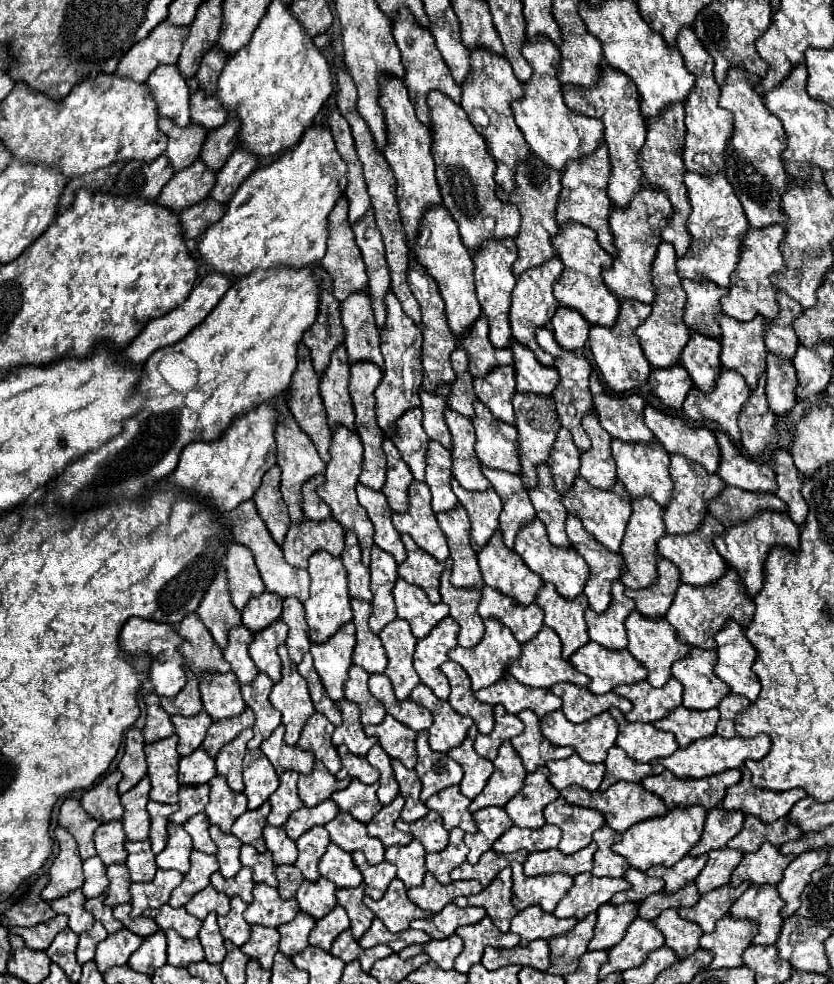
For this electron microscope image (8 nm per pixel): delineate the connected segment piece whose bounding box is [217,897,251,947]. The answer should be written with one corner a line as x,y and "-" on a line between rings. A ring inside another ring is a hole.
233,897
231,899
231,911
225,917
217,919
223,939
229,939
237,947
245,945
249,939
249,933
251,933
251,925
243,917
245,909
247,909
247,905
239,897

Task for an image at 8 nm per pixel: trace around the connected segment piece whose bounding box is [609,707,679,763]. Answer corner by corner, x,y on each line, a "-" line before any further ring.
615,707
609,709
613,719
619,723
617,745
637,763
649,763
657,757
669,757
679,749
671,733
657,731
649,723
629,723
623,713

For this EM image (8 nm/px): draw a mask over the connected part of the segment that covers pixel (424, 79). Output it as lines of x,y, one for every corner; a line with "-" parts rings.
403,9
397,19
395,19
395,25
393,25
393,37
397,41
397,47
401,51
401,61
403,61
403,67
405,67
405,87
409,91
409,97
415,105
415,113
417,113
417,119
427,125
427,127
433,127
431,125
431,117
429,117
429,107
427,107
427,95
431,91
441,91
445,93
447,97
451,97
455,103
461,103
461,87
453,81
451,73
449,73
449,67
445,65
439,49
435,47
435,39
433,35
419,27
413,19
413,15

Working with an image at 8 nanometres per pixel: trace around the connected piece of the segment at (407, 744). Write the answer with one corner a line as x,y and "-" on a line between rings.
385,715
383,723
365,727
365,733
377,737
383,751
391,759
399,759
407,769
415,769
415,763
417,763
415,737
417,737
417,733
413,729
399,723
391,715

